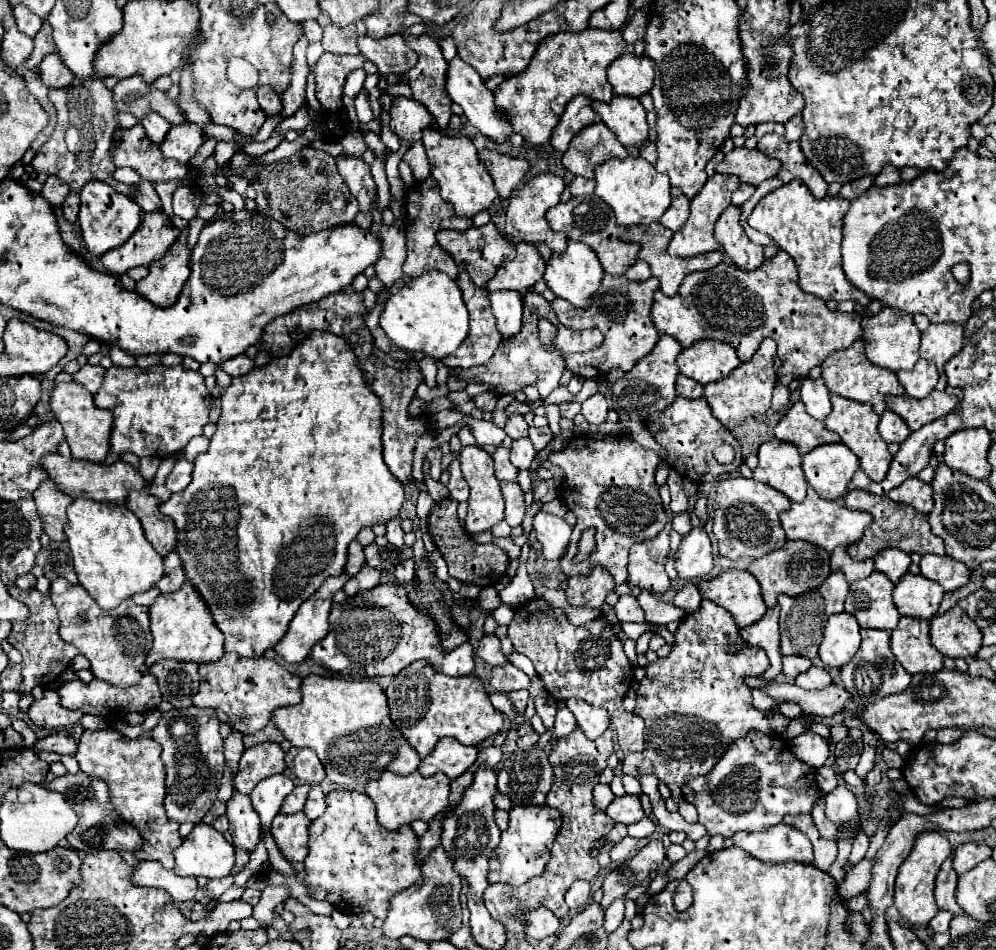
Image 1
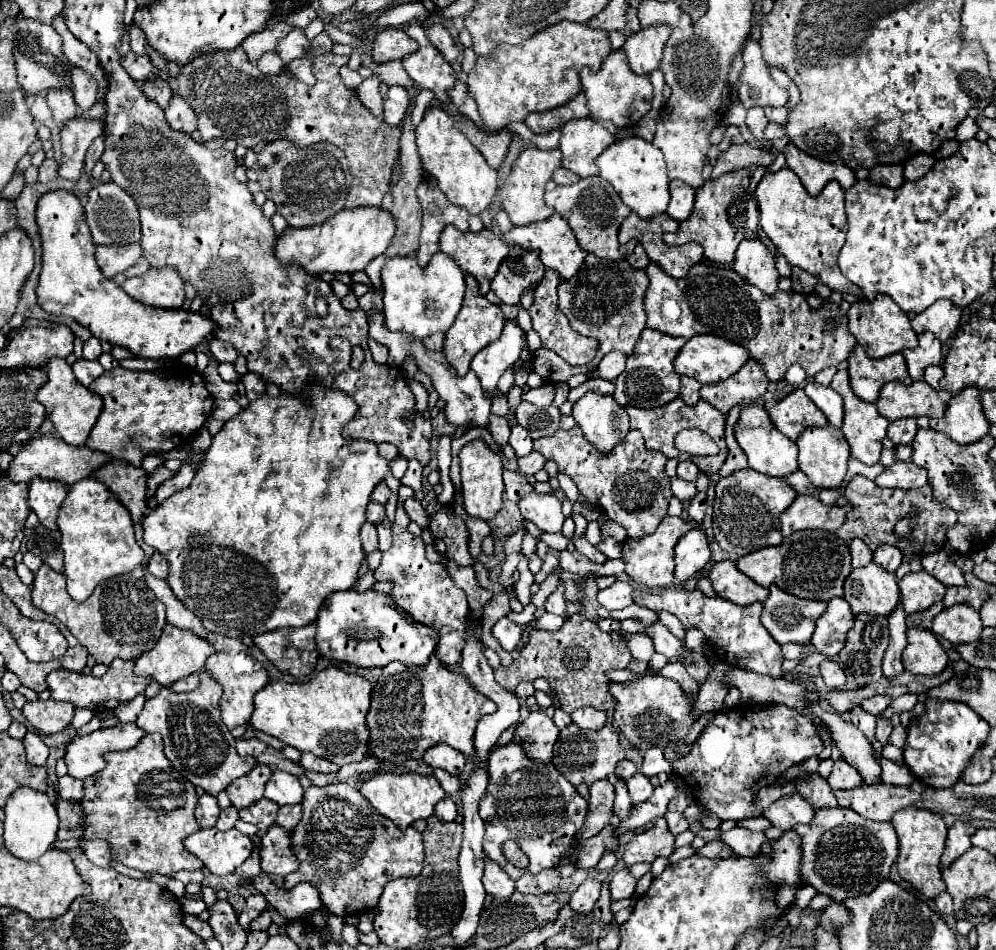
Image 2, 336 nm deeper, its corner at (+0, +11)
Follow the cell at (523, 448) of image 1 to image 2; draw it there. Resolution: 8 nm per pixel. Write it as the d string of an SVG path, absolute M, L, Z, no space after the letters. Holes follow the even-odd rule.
M519 424L511 426L509 444L513 446L513 450L515 450L517 456L525 456L525 454L529 454L529 452L533 450L533 442L531 442L529 432L527 432L523 426L519 426Z

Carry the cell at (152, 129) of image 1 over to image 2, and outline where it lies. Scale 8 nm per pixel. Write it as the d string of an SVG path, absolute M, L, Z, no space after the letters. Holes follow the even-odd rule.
M155 78L155 80L145 82L145 84L143 84L143 94L145 94L149 100L157 102L163 110L169 106L171 96L173 96L169 84L167 84L165 80L161 80L161 78Z

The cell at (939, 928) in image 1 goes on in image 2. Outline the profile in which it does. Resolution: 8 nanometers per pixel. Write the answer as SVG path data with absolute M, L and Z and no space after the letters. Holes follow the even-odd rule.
M949 892L939 894L939 896L935 898L935 904L938 912L941 912L941 914L951 914L951 912L953 912L953 904L951 904L951 896L949 896Z

